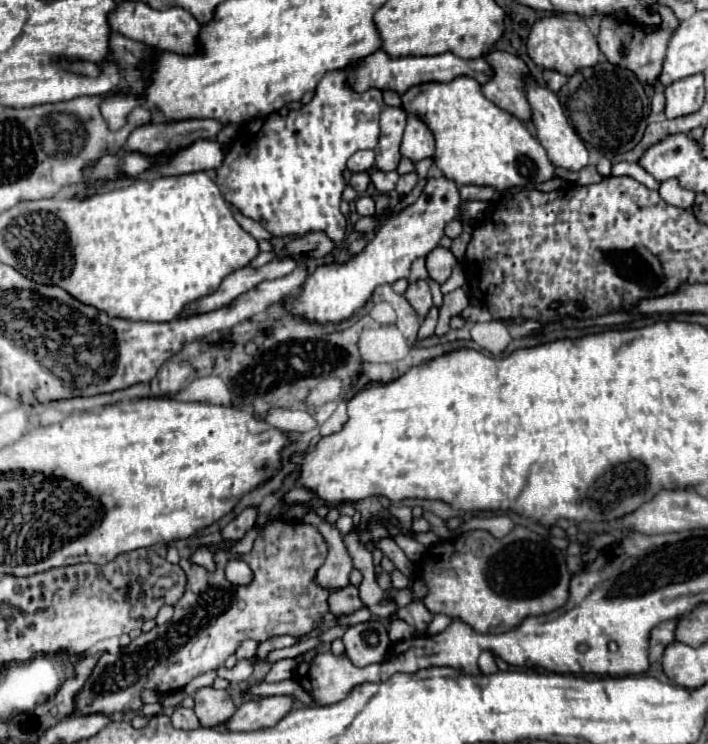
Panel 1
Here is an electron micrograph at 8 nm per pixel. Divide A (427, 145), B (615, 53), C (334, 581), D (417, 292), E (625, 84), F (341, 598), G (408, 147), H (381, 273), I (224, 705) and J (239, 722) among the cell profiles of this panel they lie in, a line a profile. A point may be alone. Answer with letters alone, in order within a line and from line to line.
A G
B
C
D
E
F
H
I
J

